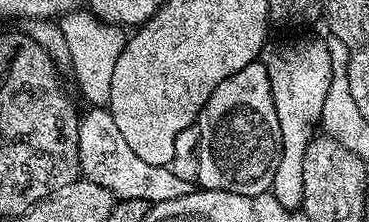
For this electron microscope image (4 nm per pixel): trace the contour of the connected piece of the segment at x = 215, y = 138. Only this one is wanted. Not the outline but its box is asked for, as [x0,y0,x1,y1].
[196,60,281,195]

